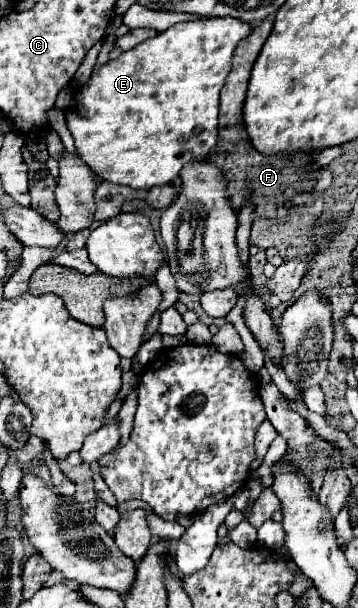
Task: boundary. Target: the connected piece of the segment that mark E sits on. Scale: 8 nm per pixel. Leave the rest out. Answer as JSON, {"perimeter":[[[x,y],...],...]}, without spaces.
{"perimeter":[[[233,16],[179,22],[101,66],[77,90],[65,112],[67,128],[75,138],[75,148],[83,162],[107,182],[125,184],[133,190],[149,190],[169,184],[191,160],[205,160],[217,144],[219,92],[231,72],[231,56],[251,30],[251,24]]]}

